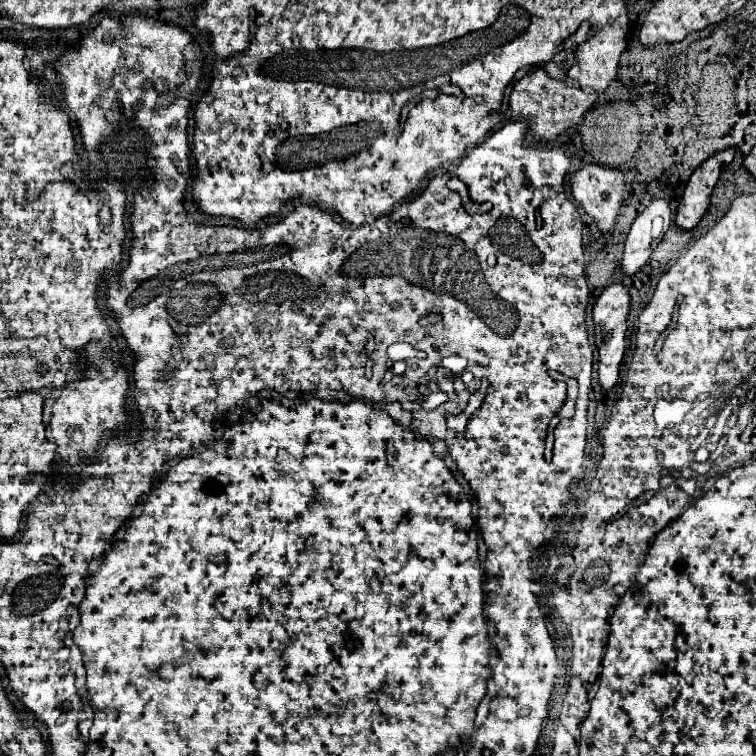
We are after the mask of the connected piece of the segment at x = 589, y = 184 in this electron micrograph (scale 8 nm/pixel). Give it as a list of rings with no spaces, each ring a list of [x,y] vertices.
[[[589,163],[589,165],[579,167],[569,177],[569,185],[571,185],[571,197],[585,209],[585,213],[589,217],[593,217],[593,221],[597,223],[597,229],[601,233],[609,233],[613,229],[613,225],[615,225],[615,219],[619,215],[619,209],[621,209],[625,193],[627,193],[623,171],[617,169],[617,167]]]

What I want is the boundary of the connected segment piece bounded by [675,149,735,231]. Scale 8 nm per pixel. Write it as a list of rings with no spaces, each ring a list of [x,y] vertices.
[[[727,149],[725,153],[717,153],[709,157],[699,169],[693,171],[675,217],[675,223],[679,229],[689,231],[697,227],[697,223],[709,211],[709,205],[711,205],[709,199],[711,199],[713,187],[719,181],[721,169],[733,161],[733,153],[735,153],[733,149]]]

